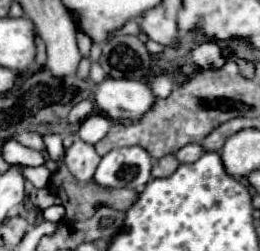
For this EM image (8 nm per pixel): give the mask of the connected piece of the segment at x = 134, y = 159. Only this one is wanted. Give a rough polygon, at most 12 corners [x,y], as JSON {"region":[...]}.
{"region":[[142,146],[108,152],[94,182],[140,192],[152,156]]}

